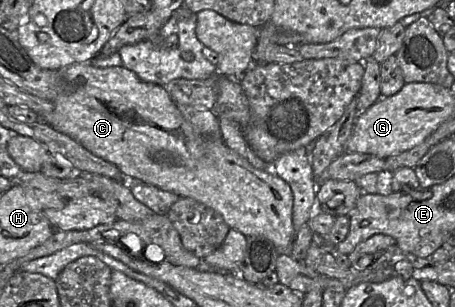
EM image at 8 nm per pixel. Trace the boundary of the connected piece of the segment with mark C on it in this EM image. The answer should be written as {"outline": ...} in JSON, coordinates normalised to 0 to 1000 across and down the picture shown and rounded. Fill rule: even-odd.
{"outline":[[[165,205],[127,228],[136,248],[136,300],[116,326],[121,365],[114,371],[112,404],[121,423],[141,433],[187,479],[211,508],[255,537],[279,590],[305,590],[336,603],[349,616],[380,625],[396,642],[422,645],[479,691],[505,743],[523,749],[541,772],[567,769],[591,782],[613,827],[640,827],[648,775],[644,736],[644,629],[640,609],[596,550],[574,554],[556,544],[538,515],[505,485],[488,446],[464,446],[442,436],[411,394],[387,336],[374,319],[360,280],[312,264],[292,231],[270,215],[209,218],[200,205]]]}

